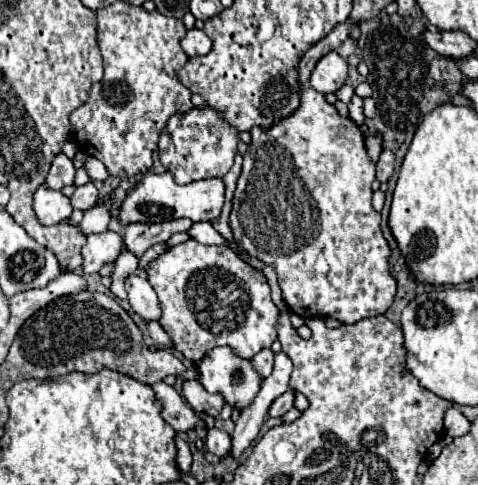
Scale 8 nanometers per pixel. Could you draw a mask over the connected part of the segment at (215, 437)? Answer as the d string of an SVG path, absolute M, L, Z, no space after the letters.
M211 427L211 429L207 429L205 447L207 447L207 451L211 451L215 455L225 457L225 455L229 455L229 449L231 449L231 437L225 431L219 431L217 427Z

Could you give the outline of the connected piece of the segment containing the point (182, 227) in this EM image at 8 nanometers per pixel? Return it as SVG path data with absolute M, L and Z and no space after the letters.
M173 219L167 223L131 223L125 233L125 245L135 255L143 255L149 247L165 243L177 231L189 231L191 219Z

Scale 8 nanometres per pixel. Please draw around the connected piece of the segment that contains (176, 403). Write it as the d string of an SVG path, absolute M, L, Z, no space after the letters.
M159 381L159 383L153 383L151 389L155 391L155 397L163 403L163 411L161 411L163 419L177 433L187 433L189 429L203 427L201 417L191 411L191 407L183 401L183 397L171 385L165 385L163 381Z

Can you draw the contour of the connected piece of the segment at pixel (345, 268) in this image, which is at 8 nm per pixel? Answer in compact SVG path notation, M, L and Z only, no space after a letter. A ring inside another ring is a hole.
M303 89L301 93L301 105L299 109L283 119L281 123L273 125L271 129L261 129L261 127L253 127L251 129L251 145L247 149L247 155L243 157L243 171L241 177L237 181L237 189L235 189L235 197L233 197L233 211L231 211L231 231L235 235L235 241L239 247L243 247L249 255L265 261L267 265L271 265L277 271L277 279L279 279L279 287L283 291L283 299L289 305L289 309L305 319L309 317L335 317L341 323L357 323L365 317L375 317L375 315L383 315L395 297L397 285L395 279L389 273L389 245L381 233L381 215L371 207L371 183L375 181L375 165L371 163L367 149L365 149L365 139L361 129L351 121L351 119L343 119L337 109L333 105L329 105L325 101L325 97L321 93L317 93L315 89ZM273 137L279 145L265 145L263 139Z

